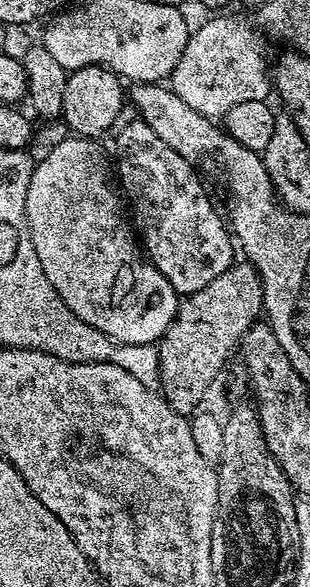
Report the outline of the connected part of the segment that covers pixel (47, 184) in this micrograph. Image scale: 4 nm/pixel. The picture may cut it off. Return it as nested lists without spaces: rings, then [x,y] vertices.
[[[68,135],[65,136],[65,138],[65,141],[58,142],[41,161],[37,160],[35,162],[32,178],[30,179],[30,187],[26,191],[24,220],[28,230],[28,237],[32,240],[34,251],[38,255],[38,263],[42,267],[42,271],[46,275],[50,287],[66,303],[68,310],[71,311],[79,321],[104,333],[111,341],[116,342],[118,345],[156,345],[174,319],[178,304],[178,295],[173,292],[170,285],[166,283],[164,276],[138,252],[138,245],[134,240],[133,230],[130,228],[129,222],[122,212],[121,198],[118,196],[117,190],[113,188],[113,186],[113,190],[108,186],[108,177],[110,181],[110,161],[106,153],[106,158],[104,158],[103,151],[96,146],[99,144],[91,137]]]

